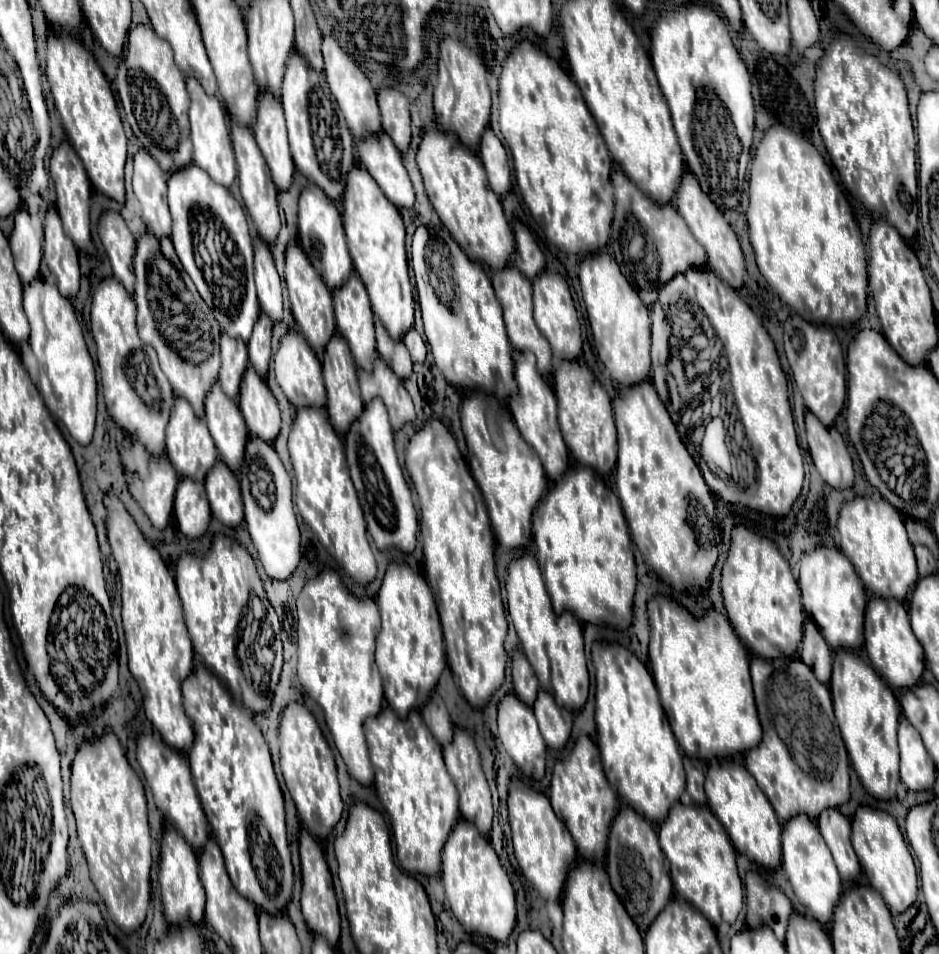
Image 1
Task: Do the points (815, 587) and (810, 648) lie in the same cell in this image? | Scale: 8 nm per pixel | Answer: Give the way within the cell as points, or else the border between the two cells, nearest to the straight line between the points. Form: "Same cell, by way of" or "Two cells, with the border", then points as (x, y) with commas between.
Two cells, with the border (806, 618), (814, 621), (815, 627), (819, 628), (828, 646), (835, 650)

